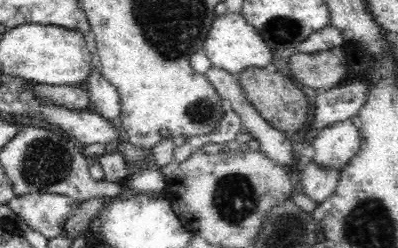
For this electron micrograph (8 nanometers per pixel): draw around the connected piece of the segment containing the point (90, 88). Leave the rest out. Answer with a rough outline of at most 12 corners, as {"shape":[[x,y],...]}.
{"shape":[[92,58],[83,87],[95,112],[119,123],[116,87]]}

